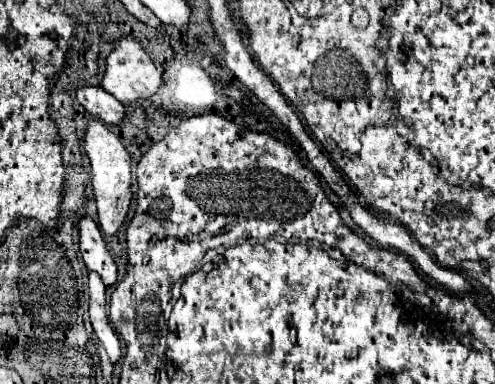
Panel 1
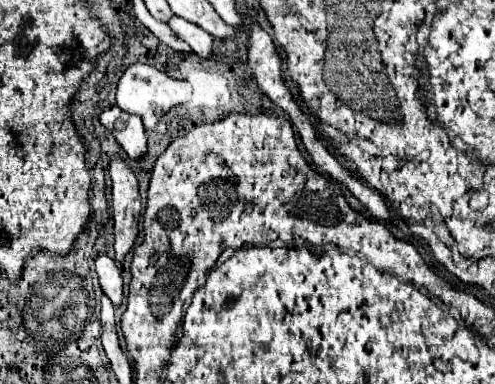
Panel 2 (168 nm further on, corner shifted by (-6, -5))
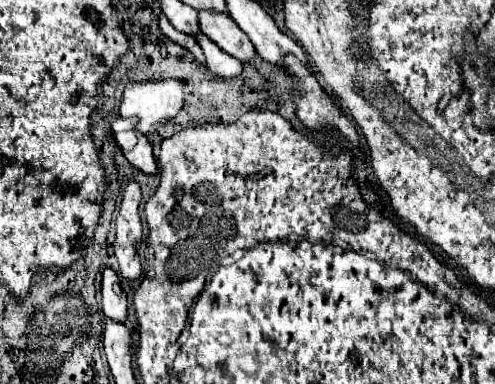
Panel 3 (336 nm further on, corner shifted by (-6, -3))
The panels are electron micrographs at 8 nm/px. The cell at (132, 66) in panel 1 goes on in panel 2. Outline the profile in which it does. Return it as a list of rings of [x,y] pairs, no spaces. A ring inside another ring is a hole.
[[[132,64],[124,70],[120,82],[118,82],[118,92],[116,92],[116,106],[128,114],[140,114],[144,120],[144,128],[152,130],[158,120],[178,104],[186,104],[190,100],[190,84],[184,80],[174,80],[168,74],[156,70],[154,66],[148,64]]]

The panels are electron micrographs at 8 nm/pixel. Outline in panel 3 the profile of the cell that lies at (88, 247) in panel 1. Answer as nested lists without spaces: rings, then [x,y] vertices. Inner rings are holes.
[[[110,266],[102,272],[102,310],[116,322],[126,320],[126,294],[120,288],[118,274]]]

